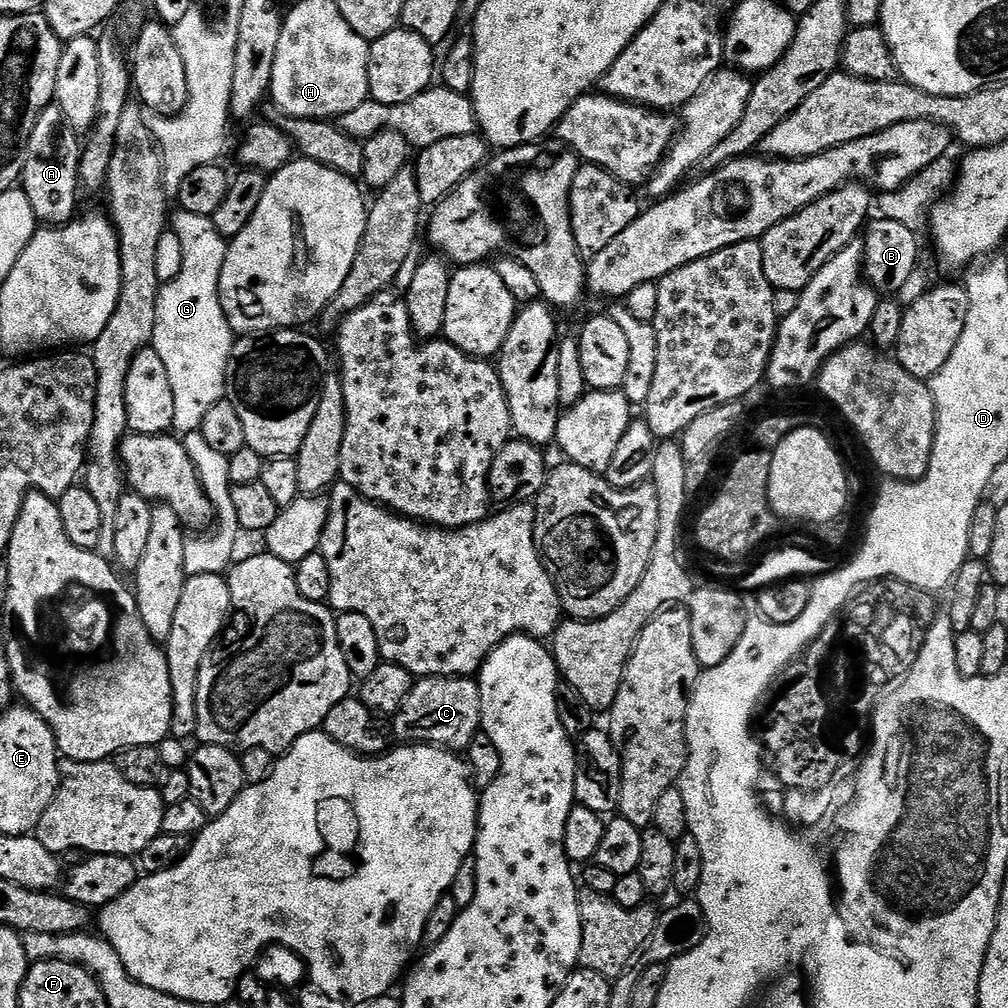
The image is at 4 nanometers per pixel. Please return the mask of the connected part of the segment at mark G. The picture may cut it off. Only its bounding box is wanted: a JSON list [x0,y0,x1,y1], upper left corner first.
[151,208,234,433]

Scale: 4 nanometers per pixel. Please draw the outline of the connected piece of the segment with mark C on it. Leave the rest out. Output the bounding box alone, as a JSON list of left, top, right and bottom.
[394,676,480,750]

